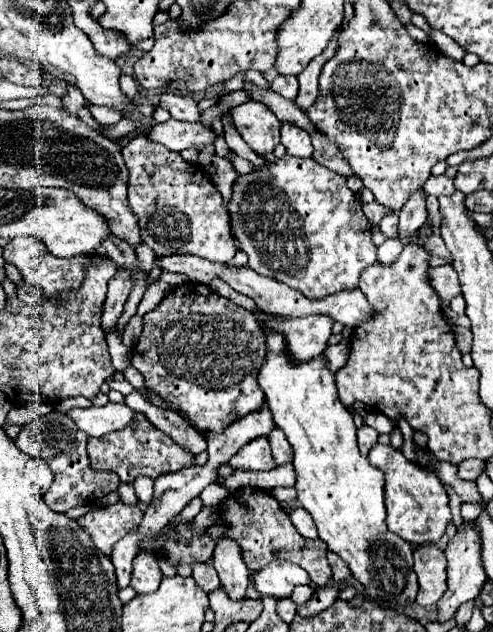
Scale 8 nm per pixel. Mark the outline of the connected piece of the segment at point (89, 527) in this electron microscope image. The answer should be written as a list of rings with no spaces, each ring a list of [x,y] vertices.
[[[123,502],[111,504],[111,506],[101,506],[101,508],[91,508],[85,516],[81,516],[79,528],[83,528],[91,540],[95,542],[95,548],[111,556],[113,546],[129,532],[137,530],[141,524],[143,512],[139,506],[127,506]]]

